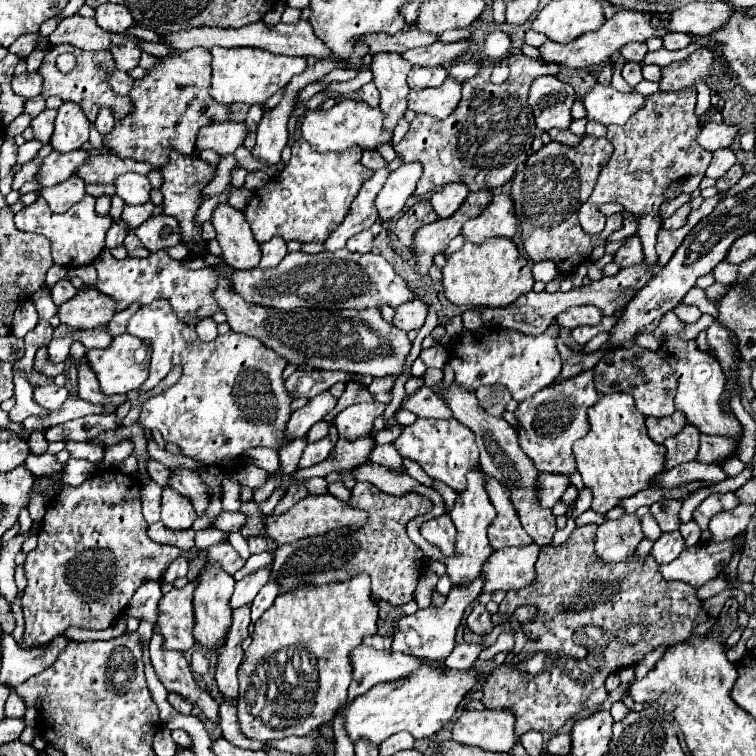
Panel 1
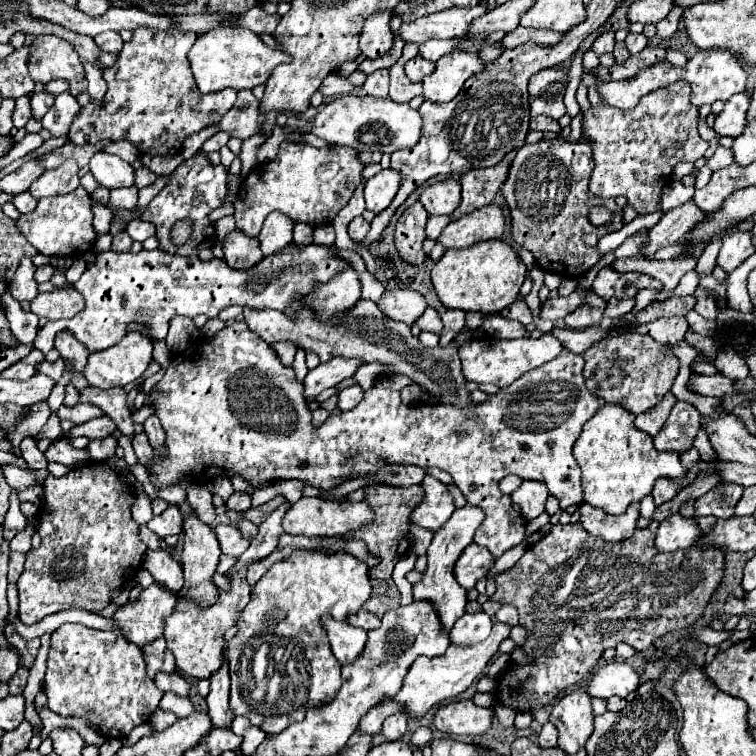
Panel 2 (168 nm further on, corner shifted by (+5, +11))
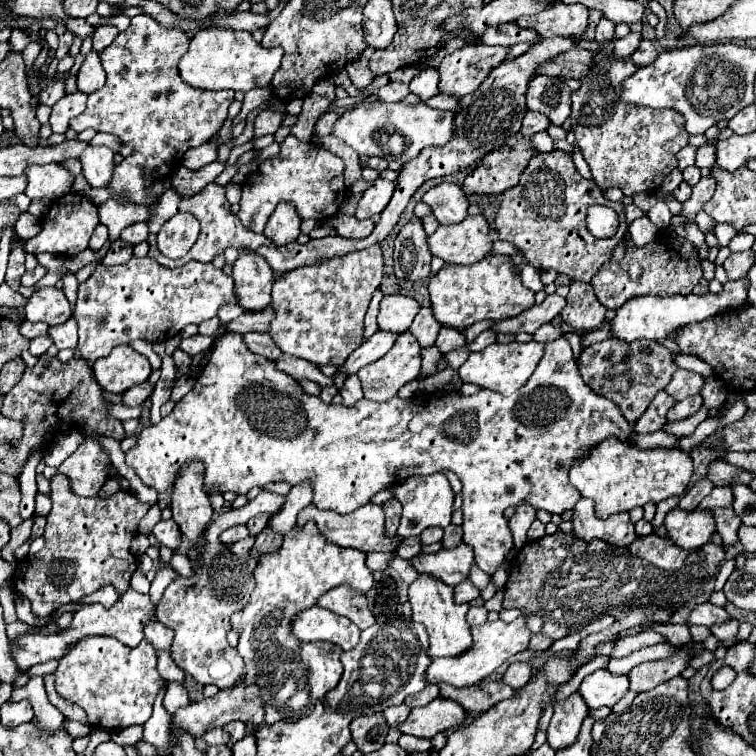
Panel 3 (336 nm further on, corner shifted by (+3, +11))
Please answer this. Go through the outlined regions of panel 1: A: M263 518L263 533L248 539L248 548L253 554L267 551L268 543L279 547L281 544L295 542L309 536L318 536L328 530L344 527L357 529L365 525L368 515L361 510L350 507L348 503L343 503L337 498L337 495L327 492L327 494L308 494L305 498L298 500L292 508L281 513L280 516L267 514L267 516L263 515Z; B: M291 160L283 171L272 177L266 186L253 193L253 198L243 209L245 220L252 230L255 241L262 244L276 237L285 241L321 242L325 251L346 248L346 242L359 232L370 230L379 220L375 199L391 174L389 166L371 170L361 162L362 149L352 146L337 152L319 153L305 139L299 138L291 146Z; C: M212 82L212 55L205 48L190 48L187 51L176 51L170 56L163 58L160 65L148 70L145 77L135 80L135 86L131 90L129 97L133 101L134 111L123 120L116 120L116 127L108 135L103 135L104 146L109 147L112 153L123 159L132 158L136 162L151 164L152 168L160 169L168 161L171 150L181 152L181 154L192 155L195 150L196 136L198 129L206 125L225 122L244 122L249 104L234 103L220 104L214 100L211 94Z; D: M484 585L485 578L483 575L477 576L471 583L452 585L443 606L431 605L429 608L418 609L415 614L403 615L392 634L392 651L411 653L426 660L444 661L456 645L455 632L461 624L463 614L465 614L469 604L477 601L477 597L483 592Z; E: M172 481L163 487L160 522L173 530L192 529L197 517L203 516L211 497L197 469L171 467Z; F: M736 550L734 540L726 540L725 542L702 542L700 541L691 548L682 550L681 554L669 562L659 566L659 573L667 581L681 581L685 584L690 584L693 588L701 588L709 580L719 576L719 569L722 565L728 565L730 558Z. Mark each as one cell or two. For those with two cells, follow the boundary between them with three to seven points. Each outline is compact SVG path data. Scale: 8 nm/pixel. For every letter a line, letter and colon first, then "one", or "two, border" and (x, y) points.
A: one
B: two, border (373, 171), (360, 186), (349, 206), (348, 212), (323, 242)
C: one
D: one
E: two, border (169, 486), (181, 493), (189, 501), (198, 516)
F: one

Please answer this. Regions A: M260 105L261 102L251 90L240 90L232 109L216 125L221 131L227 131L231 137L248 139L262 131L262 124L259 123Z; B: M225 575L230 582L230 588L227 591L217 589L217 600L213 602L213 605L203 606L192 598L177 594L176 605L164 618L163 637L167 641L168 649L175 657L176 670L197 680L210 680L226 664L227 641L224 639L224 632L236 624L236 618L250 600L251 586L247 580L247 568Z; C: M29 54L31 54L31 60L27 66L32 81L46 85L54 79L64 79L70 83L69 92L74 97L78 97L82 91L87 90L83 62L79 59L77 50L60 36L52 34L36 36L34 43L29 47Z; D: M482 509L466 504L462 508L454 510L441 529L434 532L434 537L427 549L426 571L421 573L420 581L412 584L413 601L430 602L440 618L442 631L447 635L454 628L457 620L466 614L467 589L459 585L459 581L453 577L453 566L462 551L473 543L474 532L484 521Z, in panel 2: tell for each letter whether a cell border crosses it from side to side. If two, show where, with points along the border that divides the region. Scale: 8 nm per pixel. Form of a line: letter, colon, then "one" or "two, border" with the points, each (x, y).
A: one
B: one
C: one
D: one

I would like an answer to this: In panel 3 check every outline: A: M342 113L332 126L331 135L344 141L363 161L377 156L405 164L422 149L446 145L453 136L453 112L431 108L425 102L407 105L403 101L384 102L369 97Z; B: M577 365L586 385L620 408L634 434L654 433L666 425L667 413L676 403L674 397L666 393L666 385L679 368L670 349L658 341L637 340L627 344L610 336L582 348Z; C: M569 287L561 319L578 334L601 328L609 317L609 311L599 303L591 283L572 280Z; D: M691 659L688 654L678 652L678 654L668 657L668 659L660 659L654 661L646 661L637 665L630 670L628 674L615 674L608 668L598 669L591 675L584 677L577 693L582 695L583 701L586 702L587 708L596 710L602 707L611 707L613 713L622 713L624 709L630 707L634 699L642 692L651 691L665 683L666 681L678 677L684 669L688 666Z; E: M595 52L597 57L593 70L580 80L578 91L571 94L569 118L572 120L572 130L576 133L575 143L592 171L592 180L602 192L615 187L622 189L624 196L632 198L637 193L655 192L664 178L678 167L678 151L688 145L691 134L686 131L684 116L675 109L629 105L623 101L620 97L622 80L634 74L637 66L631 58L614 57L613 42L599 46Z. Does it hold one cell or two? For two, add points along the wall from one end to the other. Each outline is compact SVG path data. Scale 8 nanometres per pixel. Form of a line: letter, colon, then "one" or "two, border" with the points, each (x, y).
A: one
B: two, border (665, 390), (662, 389), (649, 402), (632, 426)
C: one
D: two, border (628, 674), (629, 686), (627, 691), (612, 707)
E: one

